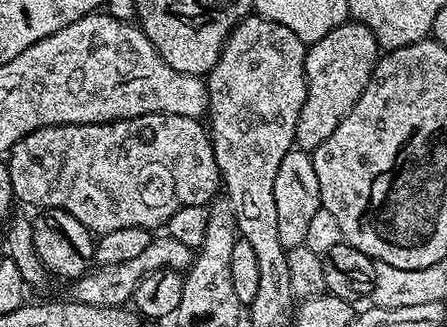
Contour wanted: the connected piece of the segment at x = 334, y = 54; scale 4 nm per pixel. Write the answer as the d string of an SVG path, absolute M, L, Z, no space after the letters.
M351 19L307 46L304 54L306 99L302 111L298 111L295 148L311 151L334 135L334 127L342 123L354 103L358 103L362 91L366 91L366 83L377 60L376 36L362 22Z

